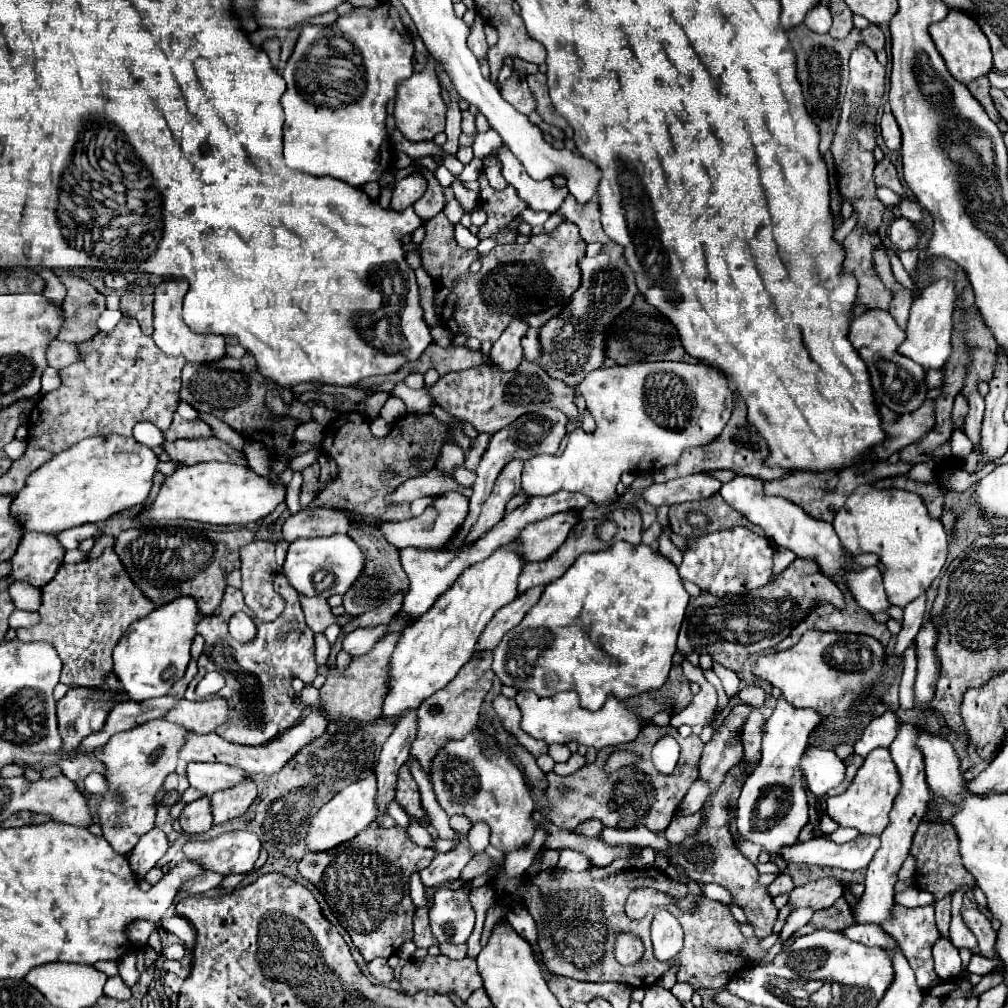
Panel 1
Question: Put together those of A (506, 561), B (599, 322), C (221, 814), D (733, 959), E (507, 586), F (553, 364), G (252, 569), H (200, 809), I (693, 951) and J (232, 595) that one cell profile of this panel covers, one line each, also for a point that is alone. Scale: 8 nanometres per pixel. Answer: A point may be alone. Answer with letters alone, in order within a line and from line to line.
A E
B F
C
D I
G
H
J

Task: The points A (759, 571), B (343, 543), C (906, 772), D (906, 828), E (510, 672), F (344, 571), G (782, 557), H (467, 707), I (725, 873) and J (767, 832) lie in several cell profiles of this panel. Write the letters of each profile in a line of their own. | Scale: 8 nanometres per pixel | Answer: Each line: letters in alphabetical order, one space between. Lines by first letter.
A
B F
C D
E
G
H
I
J

